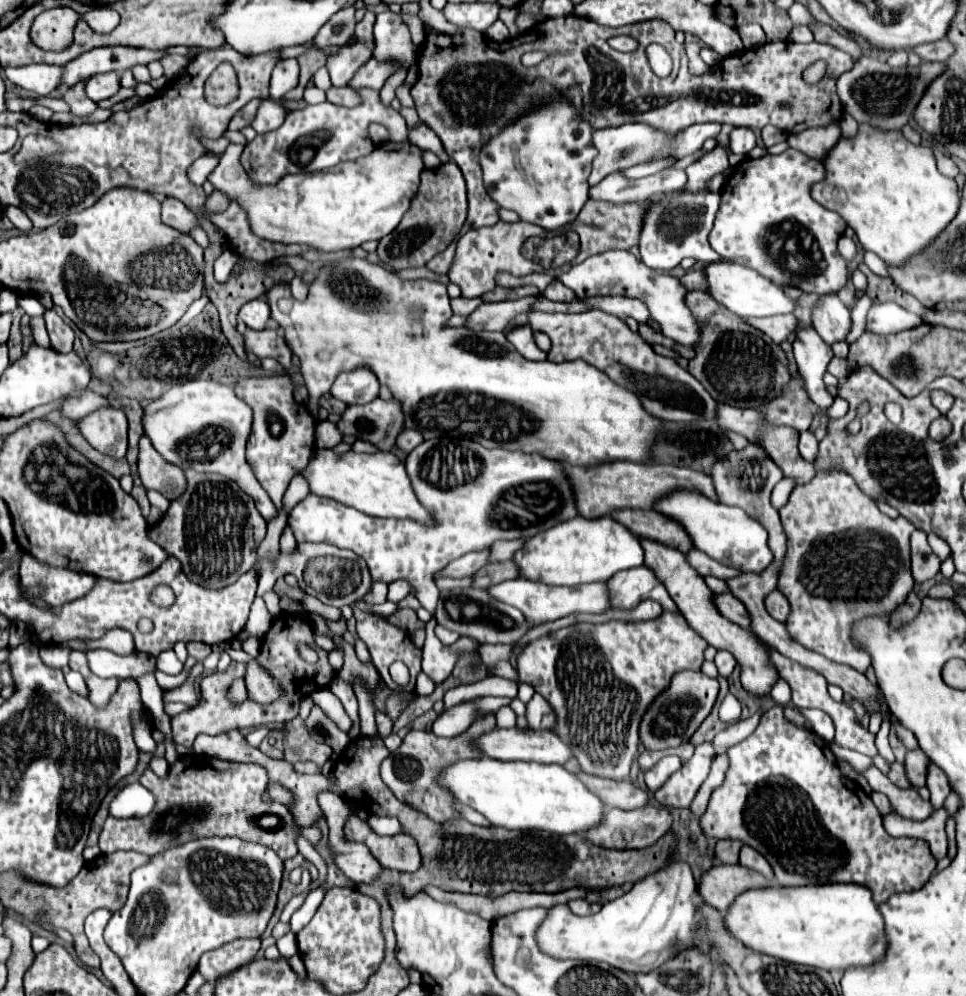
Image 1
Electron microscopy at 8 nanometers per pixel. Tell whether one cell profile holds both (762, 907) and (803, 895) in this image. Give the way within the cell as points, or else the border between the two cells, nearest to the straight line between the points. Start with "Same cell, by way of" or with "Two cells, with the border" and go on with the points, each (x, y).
Same cell, by way of (782, 910)

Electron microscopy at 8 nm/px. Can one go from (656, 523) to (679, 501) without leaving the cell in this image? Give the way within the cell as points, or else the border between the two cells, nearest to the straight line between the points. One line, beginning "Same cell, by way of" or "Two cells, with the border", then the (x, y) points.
Two cells, with the border (654, 509), (681, 522), (686, 532), (689, 532), (695, 549)

